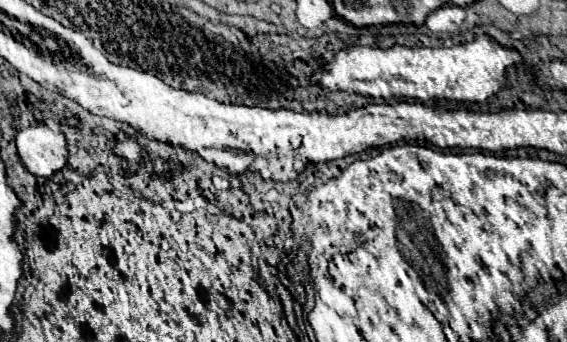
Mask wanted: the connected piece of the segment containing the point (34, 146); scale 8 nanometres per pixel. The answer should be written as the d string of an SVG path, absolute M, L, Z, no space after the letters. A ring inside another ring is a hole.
M37 124L17 134L17 152L33 176L53 176L67 164L67 140L61 130Z

